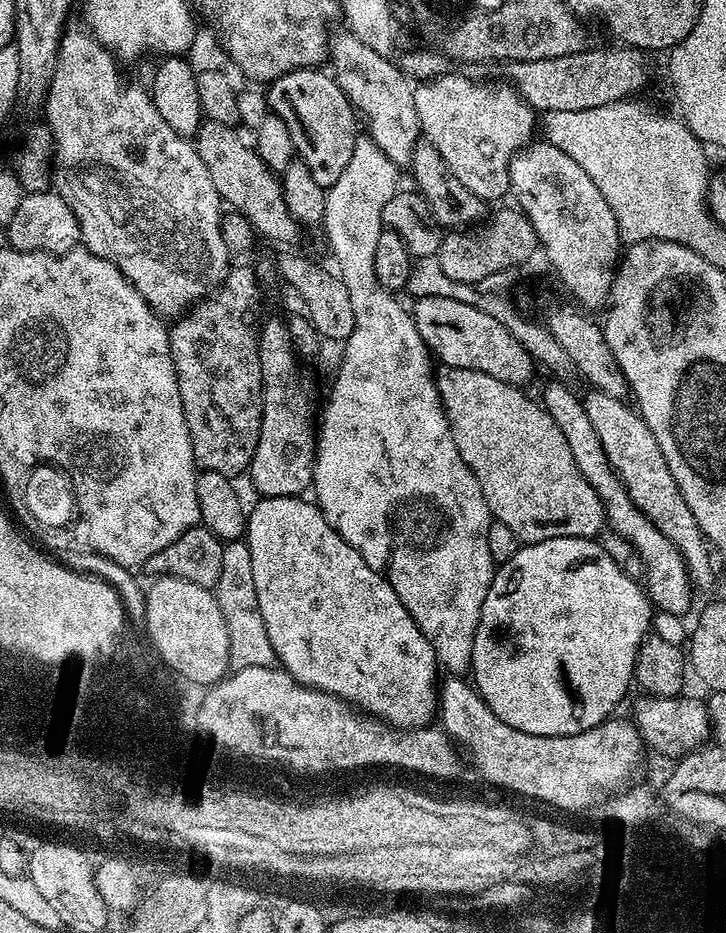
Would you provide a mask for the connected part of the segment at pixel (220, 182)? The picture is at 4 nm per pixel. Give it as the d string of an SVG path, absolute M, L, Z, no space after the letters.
M205 119L197 130L194 143L202 162L206 162L206 170L210 170L210 178L214 182L214 190L218 190L221 201L241 212L253 226L268 240L277 240L280 246L288 246L302 232L301 225L290 214L284 201L284 185L277 173L271 172L256 153L255 147L248 144L236 133L237 129L230 124Z

